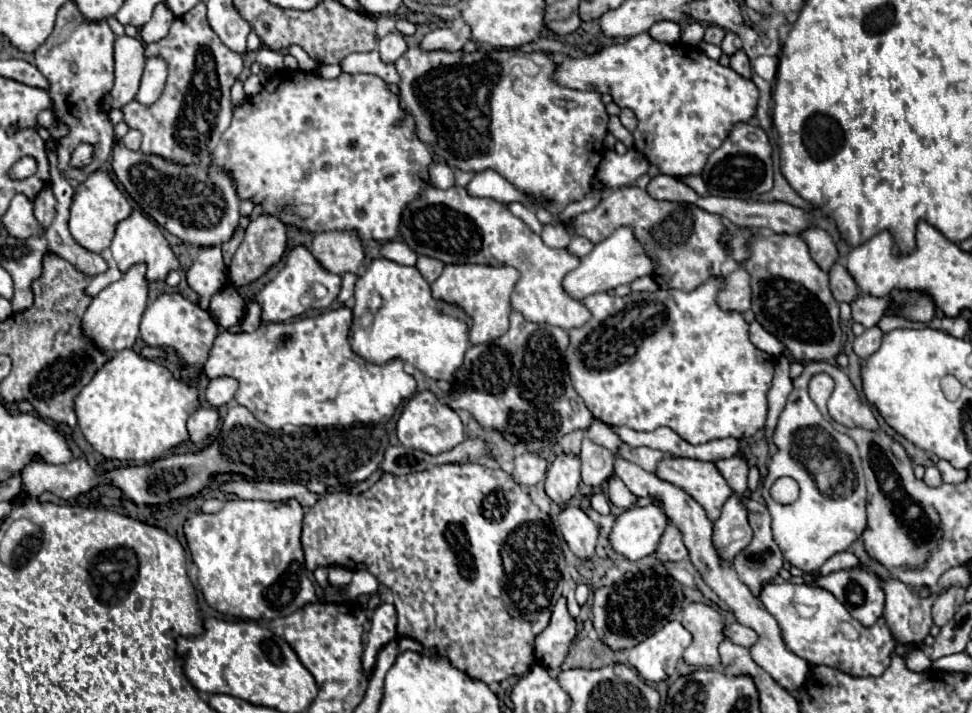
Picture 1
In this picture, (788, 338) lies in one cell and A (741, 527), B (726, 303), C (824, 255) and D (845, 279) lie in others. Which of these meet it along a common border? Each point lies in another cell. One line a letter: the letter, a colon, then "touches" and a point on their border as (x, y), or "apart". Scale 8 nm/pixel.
A: apart
B: touches (750, 284)
C: touches (810, 255)
D: touches (830, 289)

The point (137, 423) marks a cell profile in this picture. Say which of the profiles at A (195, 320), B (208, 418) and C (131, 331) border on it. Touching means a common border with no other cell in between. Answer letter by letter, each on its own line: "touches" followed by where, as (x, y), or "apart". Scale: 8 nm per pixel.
A: touches (188, 380)
B: touches (187, 422)
C: touches (120, 350)

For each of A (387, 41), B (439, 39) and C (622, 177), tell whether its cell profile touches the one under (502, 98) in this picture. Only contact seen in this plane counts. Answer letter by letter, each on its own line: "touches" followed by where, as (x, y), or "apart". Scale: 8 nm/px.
A: touches (401, 55)
B: touches (439, 50)
C: touches (597, 166)

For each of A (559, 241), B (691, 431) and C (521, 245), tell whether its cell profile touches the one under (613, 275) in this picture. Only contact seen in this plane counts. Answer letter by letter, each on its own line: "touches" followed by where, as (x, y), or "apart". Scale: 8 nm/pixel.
A: apart
B: touches (596, 293)
C: touches (564, 287)

